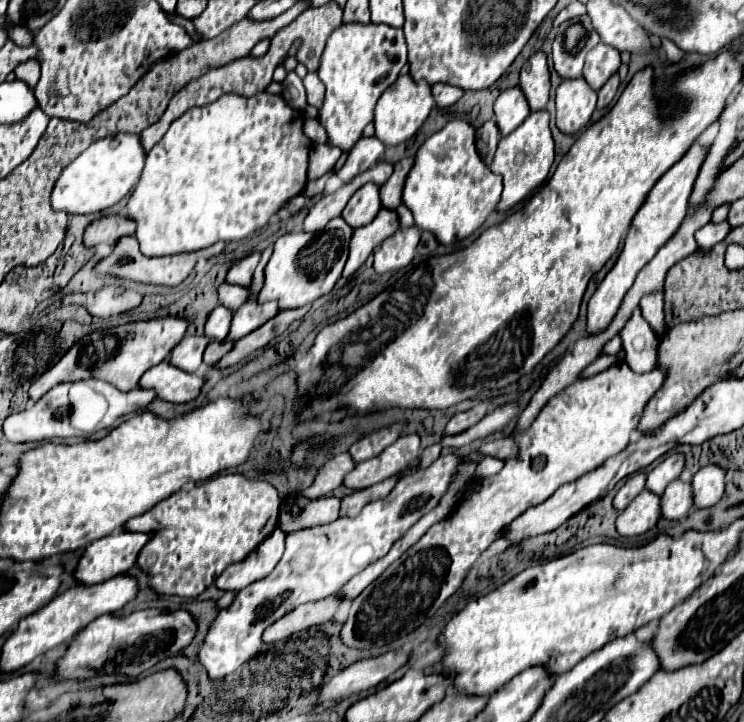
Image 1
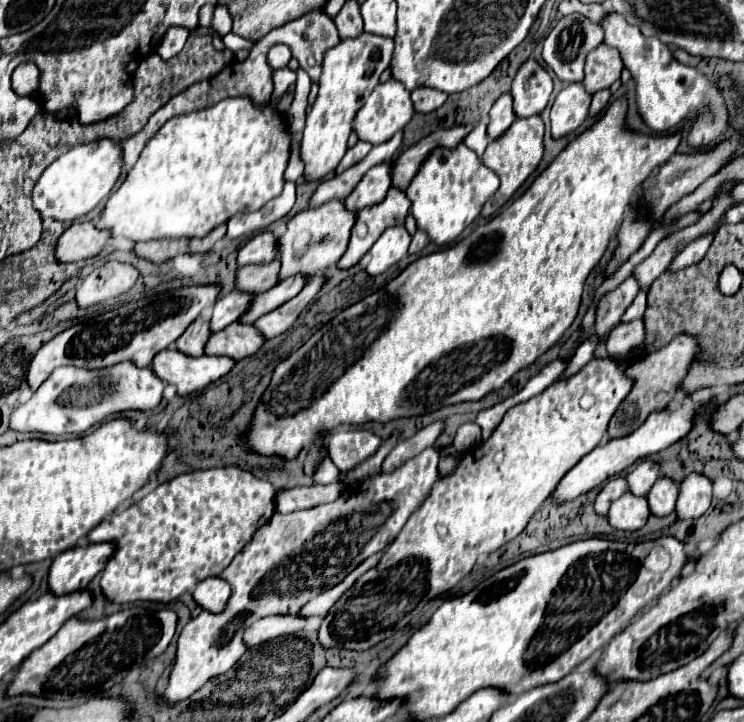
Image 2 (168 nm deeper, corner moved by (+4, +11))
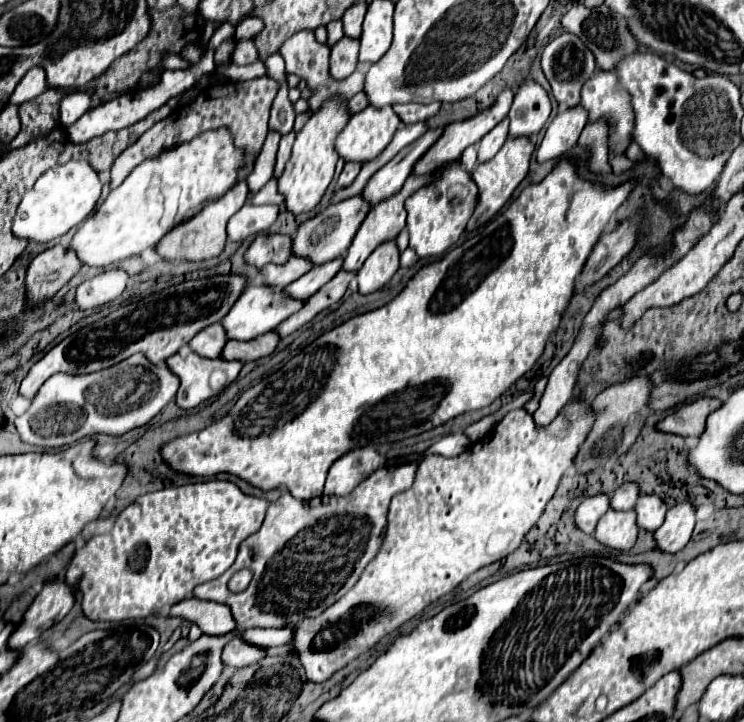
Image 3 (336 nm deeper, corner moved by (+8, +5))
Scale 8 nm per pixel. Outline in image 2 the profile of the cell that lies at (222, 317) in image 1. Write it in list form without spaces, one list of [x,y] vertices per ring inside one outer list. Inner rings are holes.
[[[232,290],[224,298],[220,298],[214,304],[214,314],[212,314],[212,320],[210,320],[210,330],[218,332],[218,330],[226,328],[228,324],[236,322],[240,318],[240,314],[248,308],[250,298],[252,298],[250,294],[242,294],[242,292],[236,292],[236,290]]]

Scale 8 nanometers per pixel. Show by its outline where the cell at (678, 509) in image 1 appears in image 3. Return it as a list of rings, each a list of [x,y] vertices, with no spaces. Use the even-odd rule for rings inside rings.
[[[656,494],[640,496],[636,506],[634,506],[638,528],[654,532],[662,524],[662,518],[664,518],[666,510],[668,510],[668,506]]]

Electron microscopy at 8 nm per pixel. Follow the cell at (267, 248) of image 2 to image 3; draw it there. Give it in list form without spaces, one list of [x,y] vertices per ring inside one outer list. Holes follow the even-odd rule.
[[[260,234],[246,252],[246,262],[262,268],[270,262],[284,264],[292,256],[292,238],[282,234]]]

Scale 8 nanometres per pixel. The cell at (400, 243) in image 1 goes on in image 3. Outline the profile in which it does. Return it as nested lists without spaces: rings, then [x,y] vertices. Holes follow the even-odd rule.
[[[384,242],[378,246],[364,266],[358,270],[358,284],[360,284],[360,294],[372,294],[380,290],[398,270],[398,246],[396,242]]]

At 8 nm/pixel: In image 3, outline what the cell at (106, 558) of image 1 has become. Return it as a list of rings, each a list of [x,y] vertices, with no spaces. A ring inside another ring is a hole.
[[[58,580],[46,584],[36,600],[30,604],[12,636],[8,638],[10,650],[22,650],[28,642],[40,638],[44,630],[60,622],[74,604],[74,588],[68,584],[60,584]]]

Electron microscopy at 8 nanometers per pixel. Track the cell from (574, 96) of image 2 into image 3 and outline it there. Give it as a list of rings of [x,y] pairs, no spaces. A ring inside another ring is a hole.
[[[576,106],[574,110],[560,110],[550,122],[544,140],[536,150],[536,160],[542,164],[562,158],[572,146],[576,146],[586,122],[588,114],[582,110],[582,106]]]

